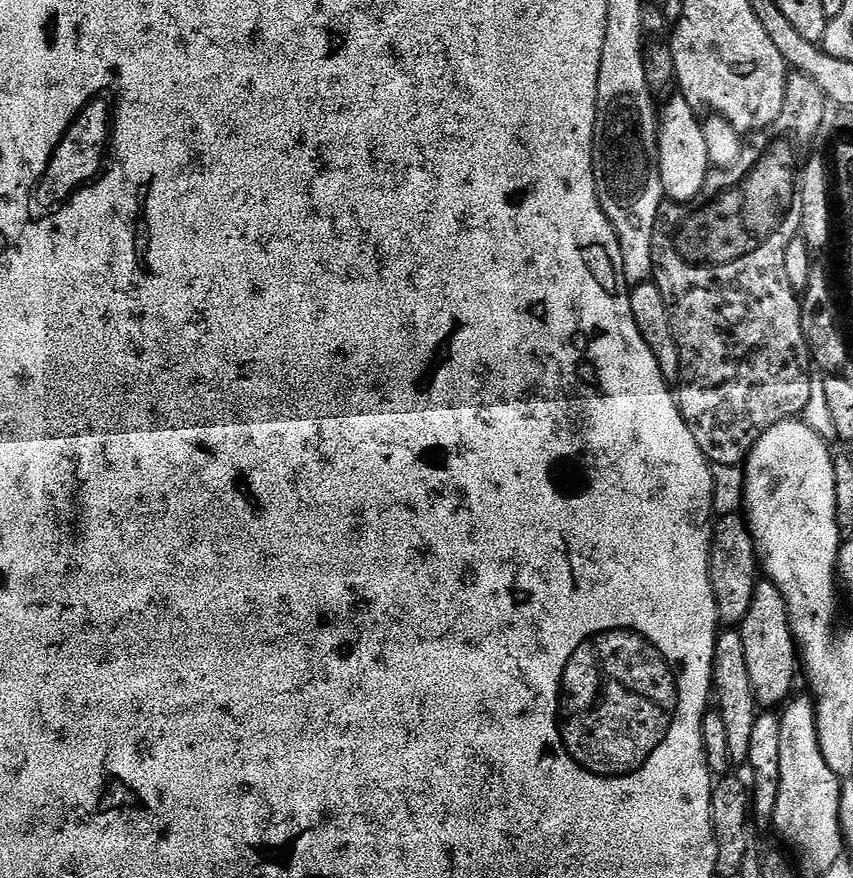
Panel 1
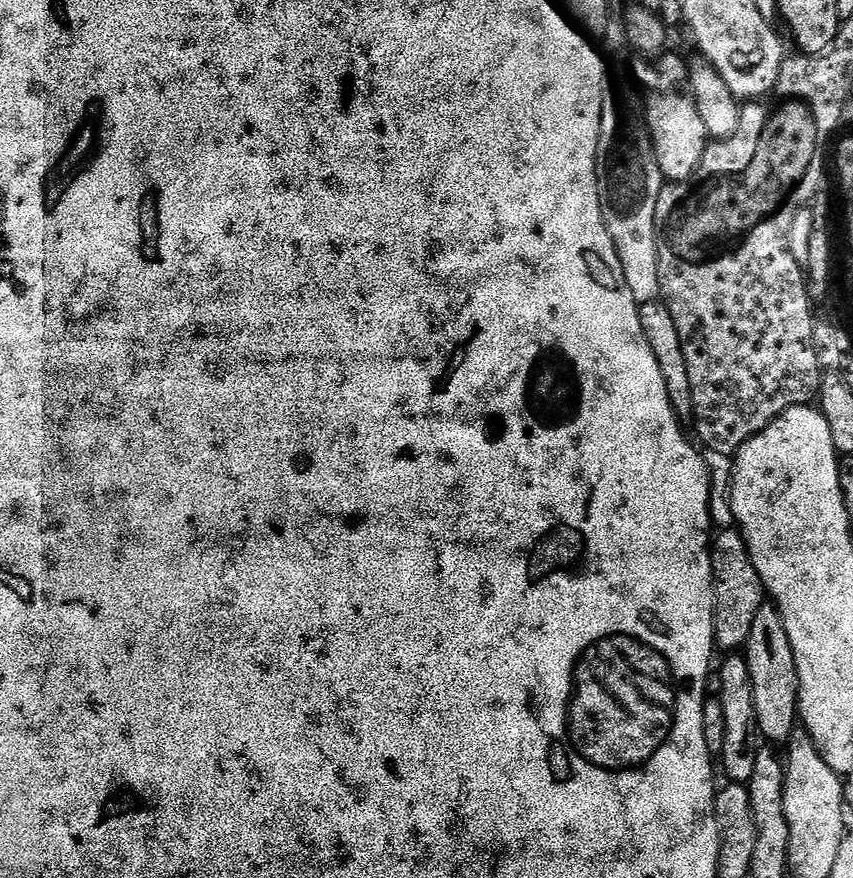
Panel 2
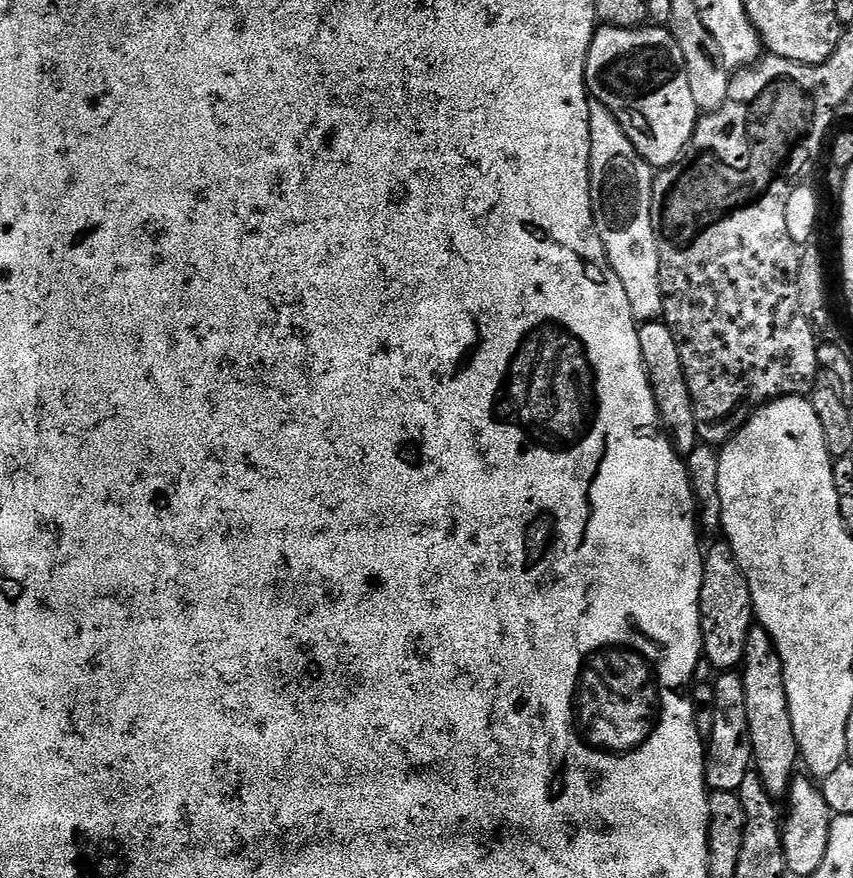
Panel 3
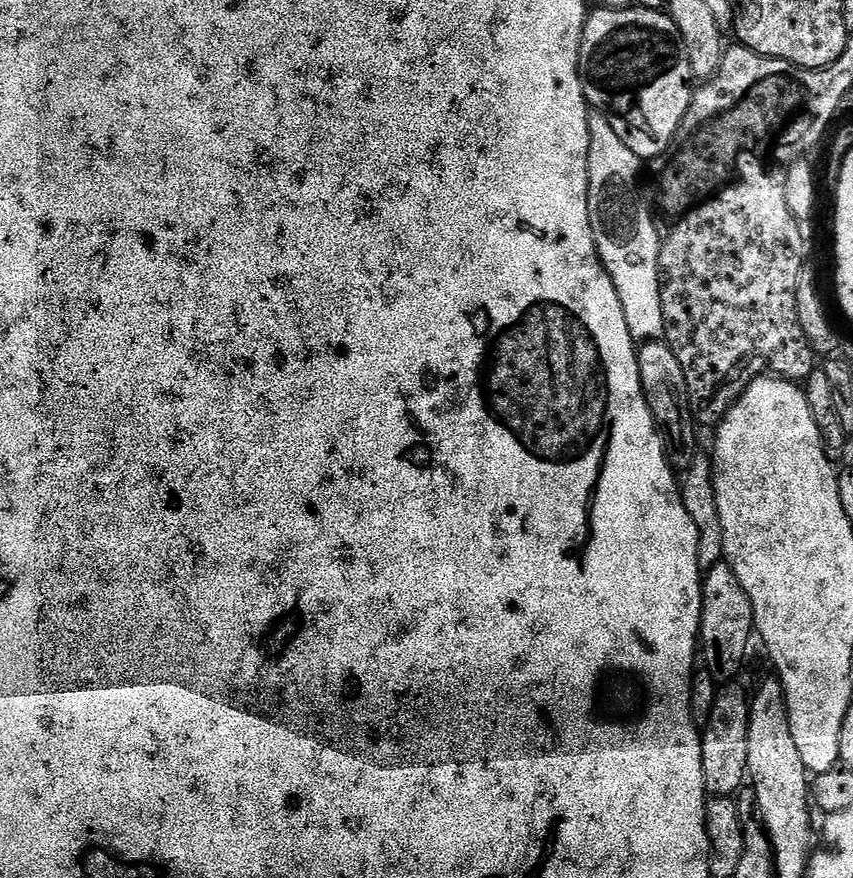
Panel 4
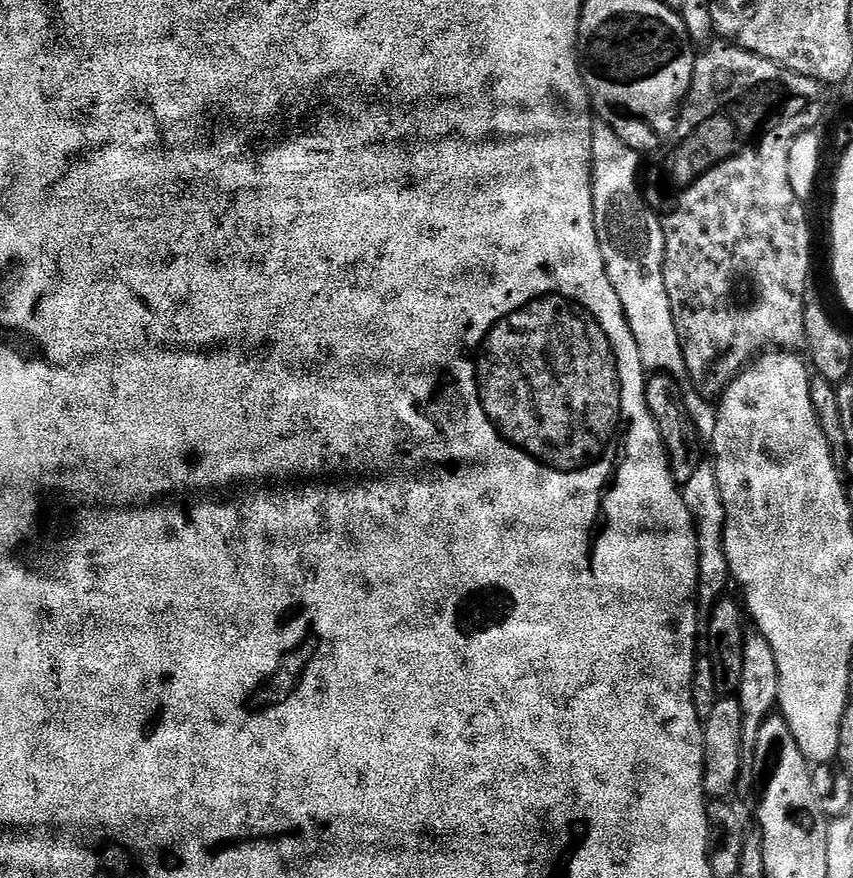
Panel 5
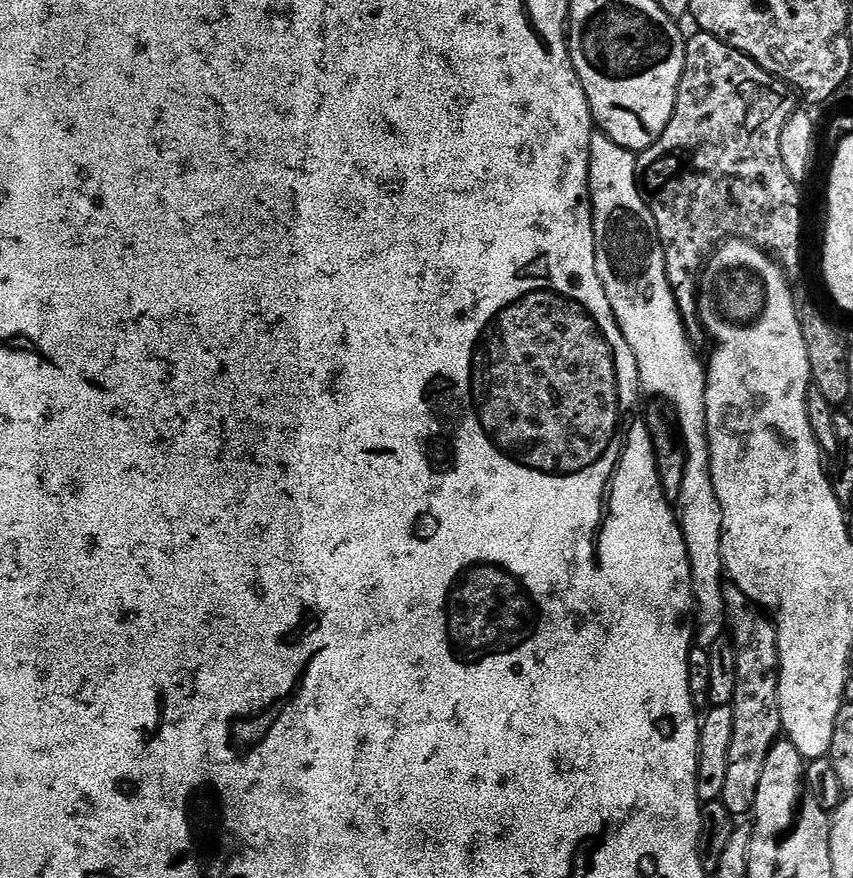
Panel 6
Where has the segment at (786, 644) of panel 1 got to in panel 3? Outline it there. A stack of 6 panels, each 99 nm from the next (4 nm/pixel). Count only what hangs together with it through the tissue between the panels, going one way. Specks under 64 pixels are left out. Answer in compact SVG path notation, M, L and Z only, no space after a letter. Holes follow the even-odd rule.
M753 627L746 642L746 654L742 665L746 686L746 714L750 722L752 759L755 771L759 772L766 790L774 798L787 797L788 789L797 775L800 747L794 738L794 726L790 718L790 706L786 694L784 663L776 644L762 627Z

